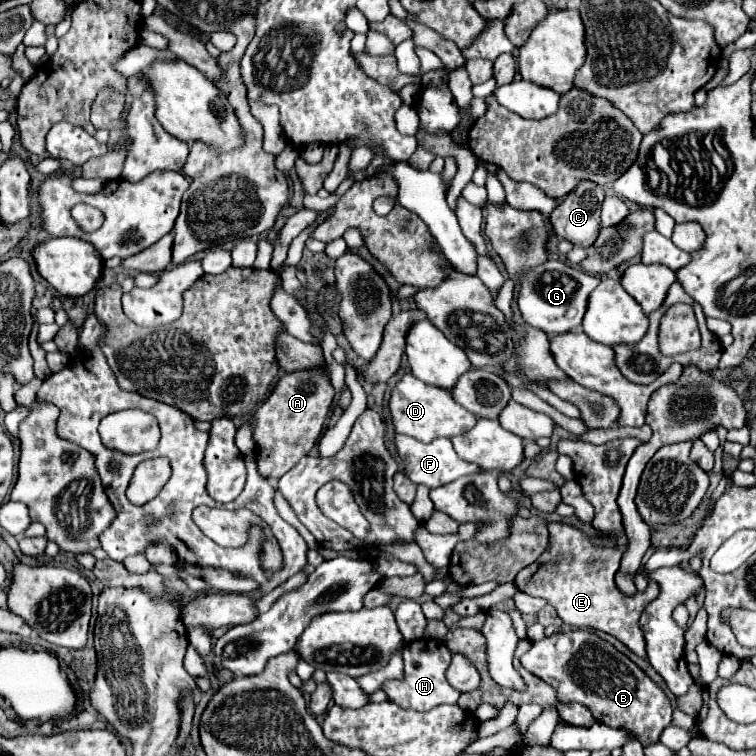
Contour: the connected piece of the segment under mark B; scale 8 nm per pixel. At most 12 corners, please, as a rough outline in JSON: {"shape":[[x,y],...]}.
{"shape":[[593,631],[533,641],[521,665],[629,729],[643,745],[671,723],[667,695]]}

